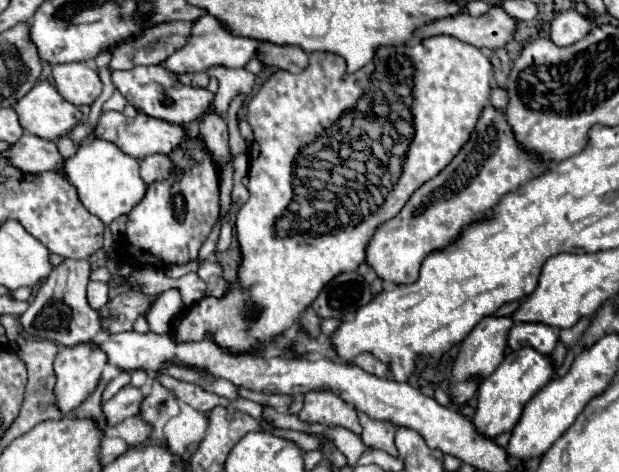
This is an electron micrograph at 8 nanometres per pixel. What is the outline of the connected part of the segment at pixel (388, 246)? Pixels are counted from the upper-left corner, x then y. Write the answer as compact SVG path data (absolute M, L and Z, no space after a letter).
M487 106L469 142L461 148L453 162L435 178L417 188L395 218L377 226L365 250L367 264L385 282L415 282L421 262L427 254L451 244L463 226L485 218L485 214L499 202L503 194L513 192L541 172L543 162L537 156L523 152L519 144L515 144L505 114L497 112L493 106Z

